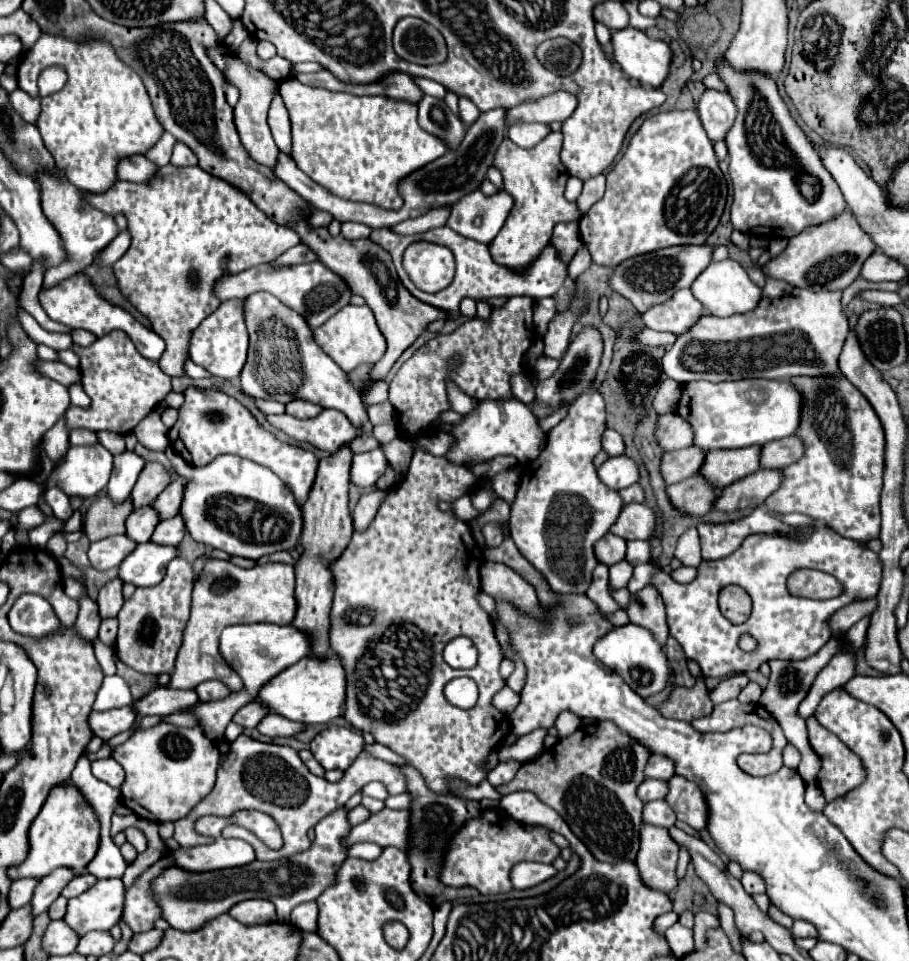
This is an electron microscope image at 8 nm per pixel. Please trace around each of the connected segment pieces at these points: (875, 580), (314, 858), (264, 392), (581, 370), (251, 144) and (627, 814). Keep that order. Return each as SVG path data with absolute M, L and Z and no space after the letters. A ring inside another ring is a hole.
M815 524L815 534L805 540L805 536L795 534L751 534L743 544L721 560L701 562L699 574L689 584L675 582L669 574L653 564L635 566L633 578L629 580L629 592L635 594L645 586L653 584L661 594L667 608L667 624L671 636L683 646L685 656L701 666L705 676L725 678L729 674L759 670L767 660L805 660L815 654L831 638L829 618L843 606L873 598L881 586L883 562L879 554L871 552L863 542L843 538L829 526ZM799 568L831 570L831 574L843 582L845 592L833 600L807 600L793 596L787 588L787 578ZM727 584L741 586L753 602L753 610L743 624L731 624L717 606L719 590ZM741 634L749 634L757 640L753 652L739 648Z
M341 806L329 816L325 816L315 826L315 840L311 846L295 856L287 856L275 862L253 860L251 864L229 868L221 872L181 872L181 868L169 868L161 880L157 880L157 900L161 900L163 918L181 932L193 932L203 928L209 920L229 912L235 902L247 898L265 898L277 906L277 916L281 922L289 922L289 912L309 900L317 900L327 888L335 884L335 876L341 864L347 858L347 848L343 838L351 832L351 824L347 820L347 808Z
M257 292L245 300L245 324L249 330L249 356L239 380L245 394L281 404L303 398L325 408L335 408L361 432L371 434L371 420L367 418L361 396L353 392L353 386L345 380L345 372L317 348L313 330L301 314L281 304L275 296Z
M585 328L583 334L579 334L579 336L571 342L571 346L567 348L567 352L565 352L563 358L559 360L557 372L555 372L551 378L541 380L541 382L537 384L537 396L535 396L535 400L557 408L557 406L559 406L561 402L565 402L567 398L579 398L581 394L585 394L585 390L589 392L591 382L593 382L593 378L595 378L595 372L597 372L597 368L599 368L601 350L603 350L601 334L599 334L595 328Z
M233 56L233 58L227 60L227 76L229 76L229 80L233 80L233 84L239 88L239 94L241 94L233 112L235 112L235 122L237 122L235 126L237 126L237 132L239 132L239 138L241 138L245 150L259 164L269 166L269 168L275 168L279 150L275 148L271 130L267 126L269 100L273 98L273 80L269 80L265 74L257 74L255 68L247 66L237 56Z
M611 720L595 722L595 724L583 724L573 734L559 738L559 742L545 750L541 756L537 756L531 762L521 764L515 778L503 786L497 786L495 790L505 796L517 790L531 790L537 794L537 798L545 804L549 804L553 810L561 814L561 818L573 828L573 832L589 846L593 856L603 862L621 862L621 860L635 860L637 848L639 848L639 830L641 830L641 812L643 802L637 798L637 786L645 780L645 764L651 756L651 750L639 744L635 738L619 730Z

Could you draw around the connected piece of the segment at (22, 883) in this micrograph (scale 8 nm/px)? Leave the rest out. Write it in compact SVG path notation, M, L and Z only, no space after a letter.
M35 878L15 880L13 886L11 886L11 892L9 892L9 904L11 904L11 908L21 908L21 906L29 904L31 898L33 898L33 890L35 890L37 884L39 884L39 880L35 880Z

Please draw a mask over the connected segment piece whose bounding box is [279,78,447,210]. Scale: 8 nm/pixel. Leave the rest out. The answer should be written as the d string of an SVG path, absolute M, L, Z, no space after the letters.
M291 78L280 83L279 92L289 110L291 156L295 164L311 180L325 186L329 192L333 192L339 198L353 202L369 202L385 210L399 210L403 206L399 194L399 182L407 178L411 172L423 168L425 164L437 160L447 152L441 140L423 132L423 128L417 124L417 108L413 108L411 104L397 104L395 100L385 100L385 96L351 96L341 92L329 92L321 88L303 86L298 80Z

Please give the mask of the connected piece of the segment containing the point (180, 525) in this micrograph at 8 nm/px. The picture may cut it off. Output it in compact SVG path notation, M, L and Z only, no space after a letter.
M179 514L169 520L161 520L161 524L155 528L155 532L151 536L151 542L165 544L165 546L177 546L183 540L185 532L187 532L187 528L185 528L183 516Z

